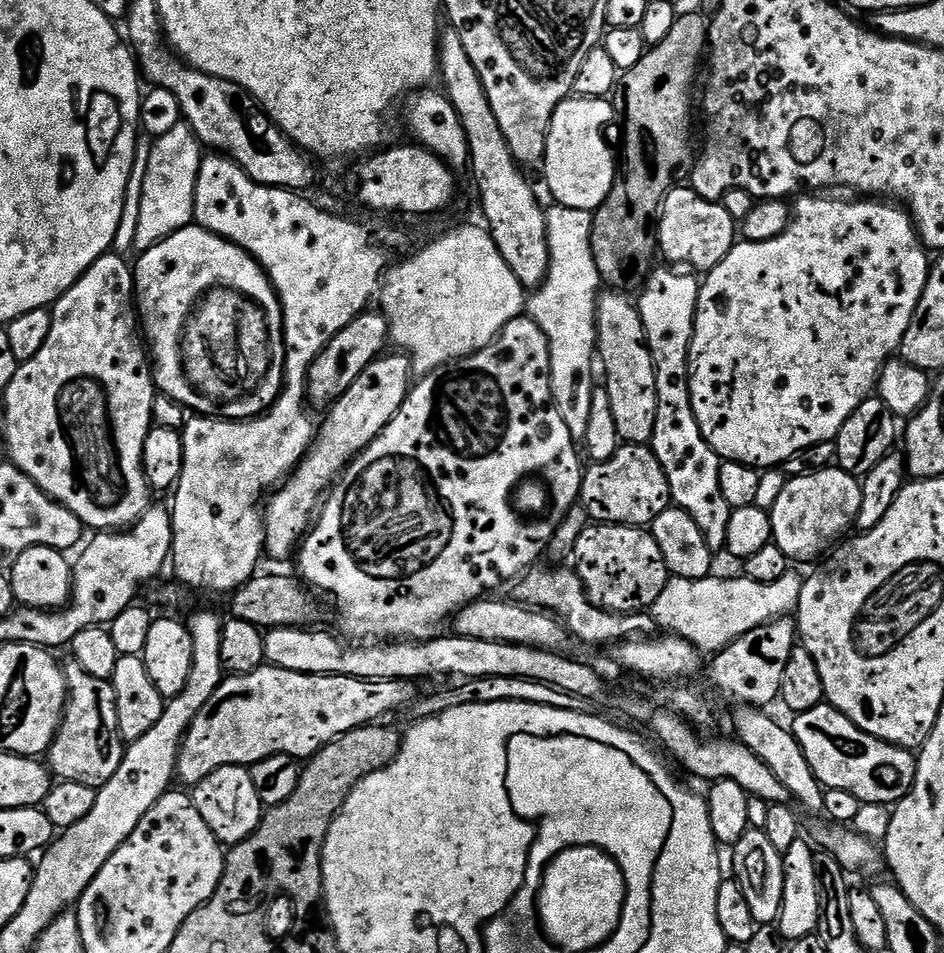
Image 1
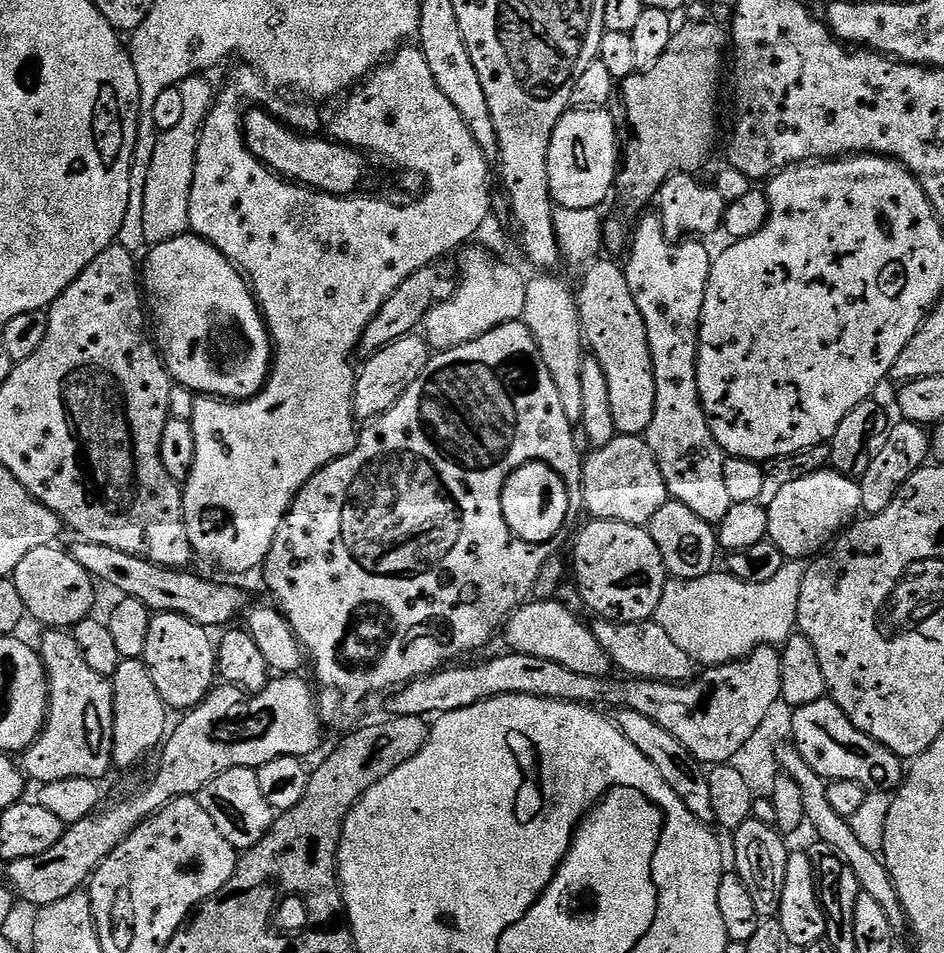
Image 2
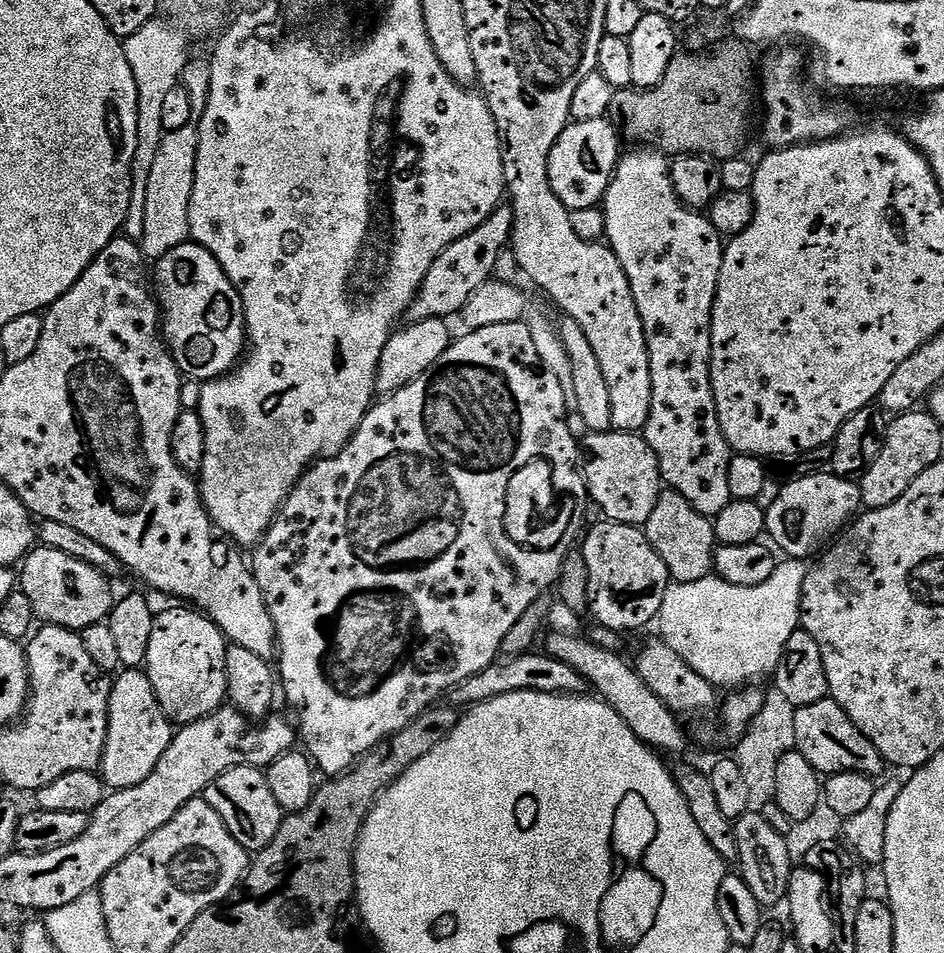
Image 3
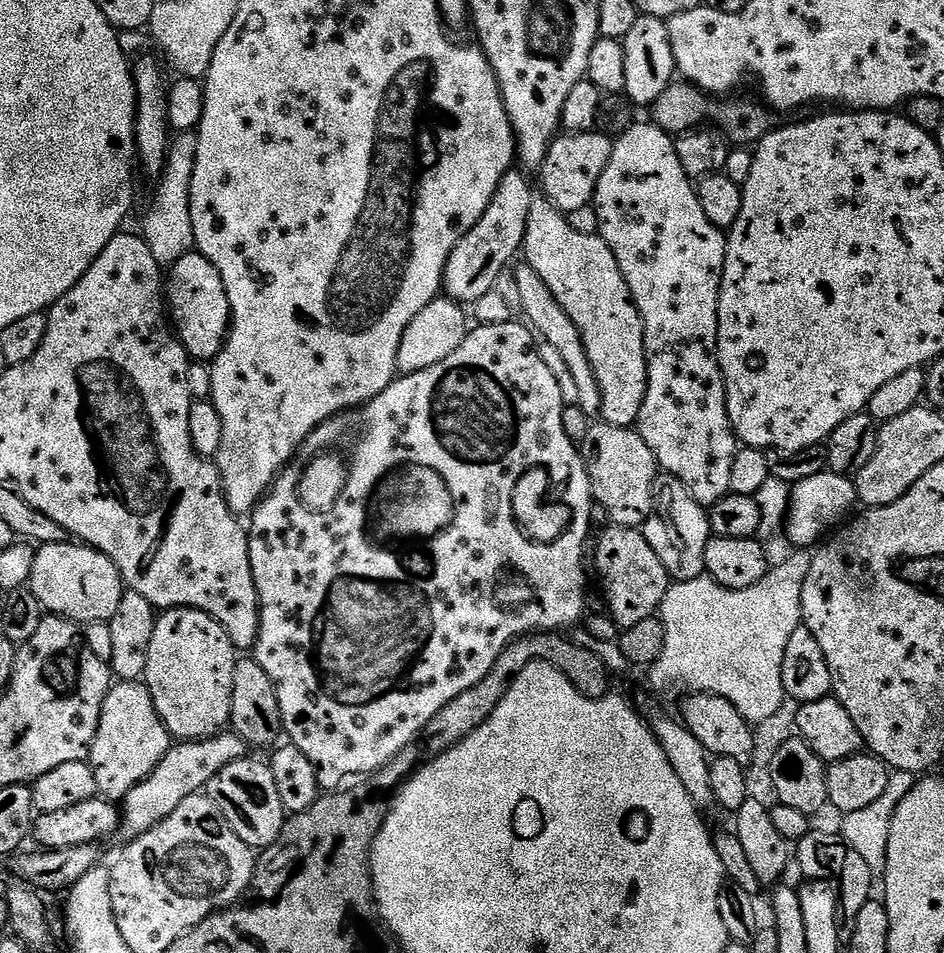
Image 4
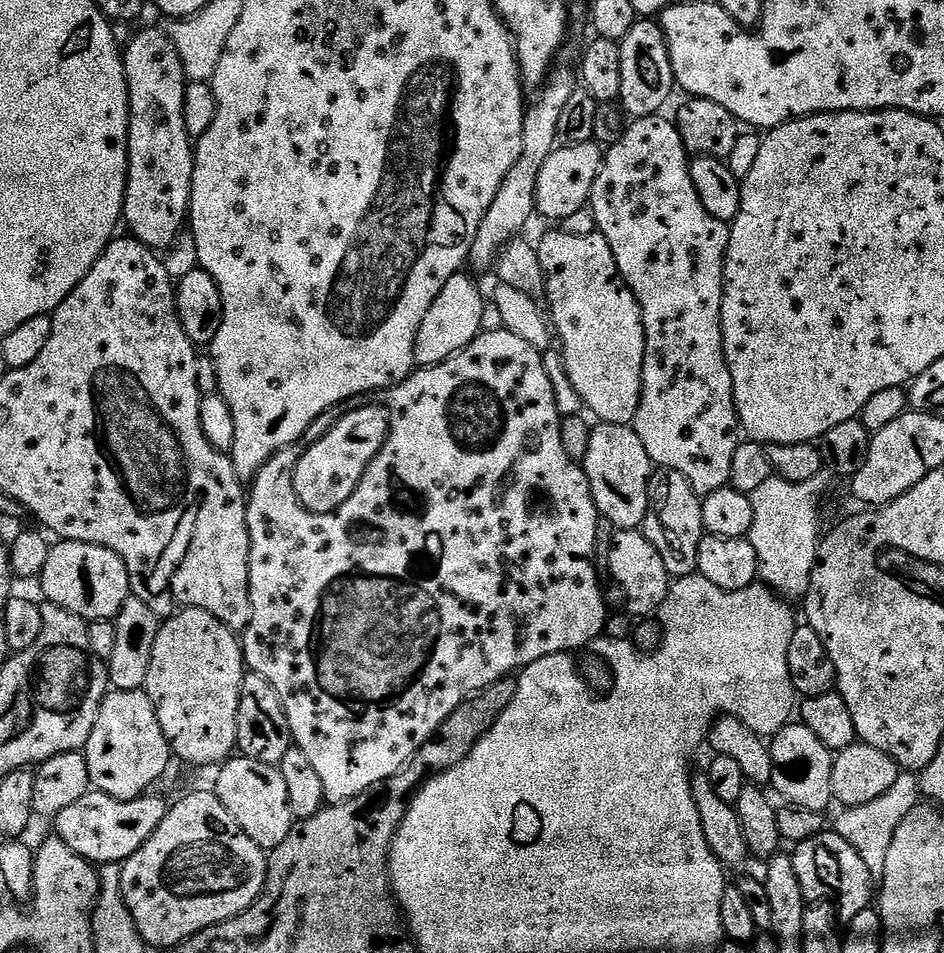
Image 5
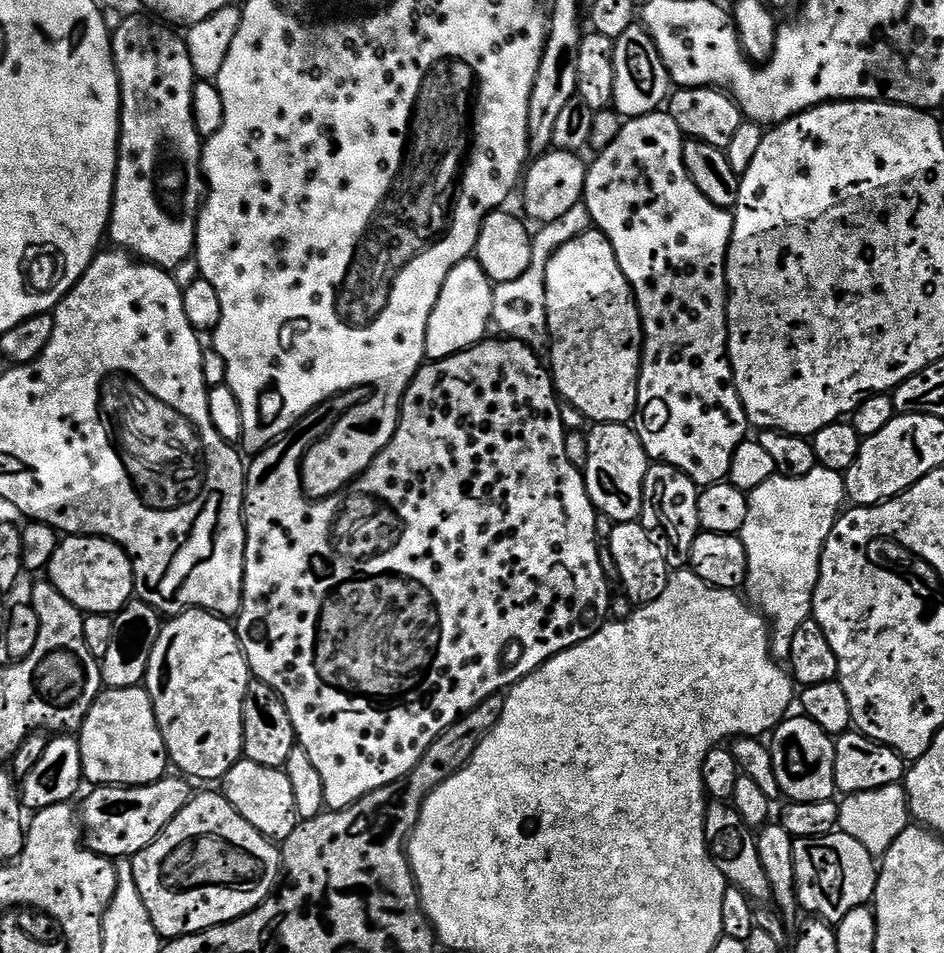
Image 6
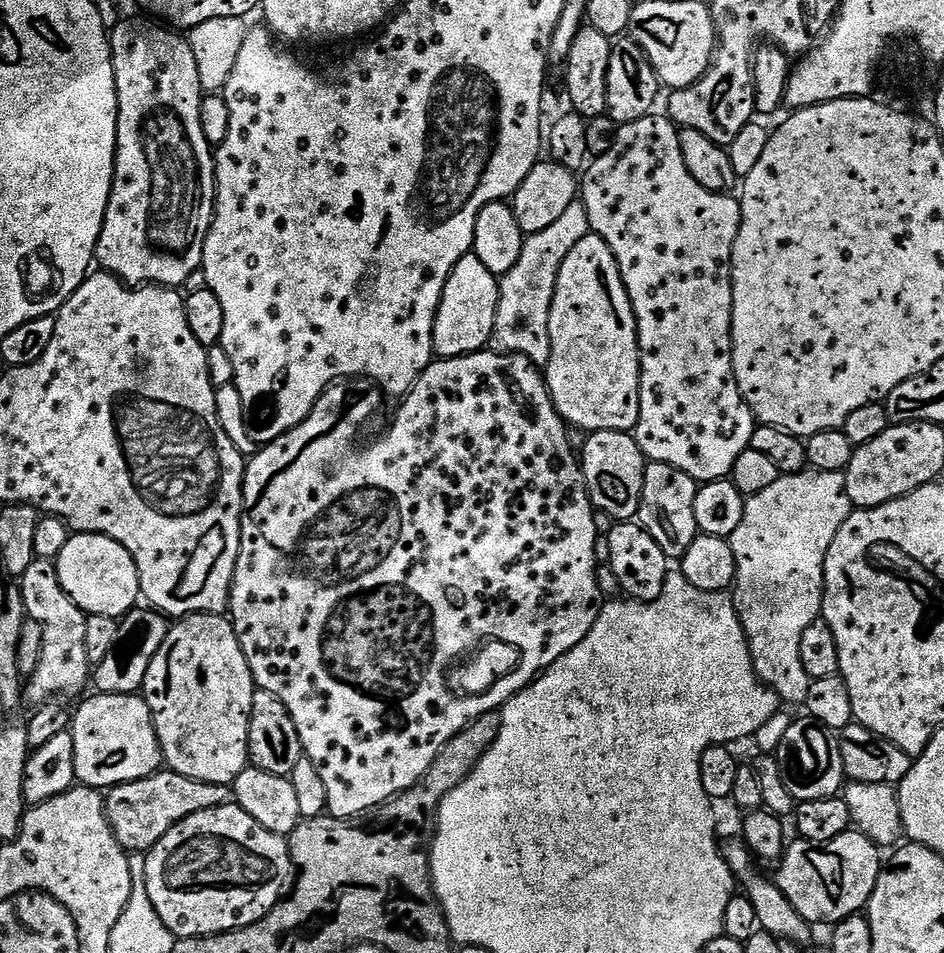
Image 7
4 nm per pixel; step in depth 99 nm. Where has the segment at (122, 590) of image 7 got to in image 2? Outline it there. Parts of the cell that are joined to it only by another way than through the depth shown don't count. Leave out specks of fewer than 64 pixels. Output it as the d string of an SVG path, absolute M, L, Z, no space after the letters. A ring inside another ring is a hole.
M47 544L38 550L30 550L30 554L26 554L22 562L18 562L10 578L22 593L22 602L26 602L29 617L45 624L45 629L71 630L78 622L93 615L97 585L89 572L78 566L71 551L64 549L63 552L60 546Z

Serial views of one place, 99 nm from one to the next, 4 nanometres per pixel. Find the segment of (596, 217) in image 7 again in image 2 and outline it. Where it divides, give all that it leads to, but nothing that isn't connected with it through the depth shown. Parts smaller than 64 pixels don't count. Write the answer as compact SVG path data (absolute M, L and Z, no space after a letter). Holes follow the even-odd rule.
M645 215L630 240L630 251L627 253L628 264L624 273L628 284L632 287L634 302L638 302L638 310L646 322L646 338L650 342L650 358L654 366L654 419L646 433L646 439L658 466L662 470L662 478L668 487L669 497L682 506L690 506L698 518L706 523L719 526L722 518L730 514L733 504L726 490L726 477L722 474L726 453L720 449L714 434L708 425L704 407L698 392L698 350L700 349L700 319L702 306L706 298L706 286L712 273L713 253L708 253L704 244L695 244L695 239L688 238L685 244L671 244L669 233L660 224L659 215Z

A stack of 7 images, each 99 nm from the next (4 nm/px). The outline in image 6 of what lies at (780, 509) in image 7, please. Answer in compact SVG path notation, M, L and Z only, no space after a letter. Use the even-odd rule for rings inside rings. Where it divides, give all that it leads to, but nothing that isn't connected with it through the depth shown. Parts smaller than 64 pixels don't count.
M817 466L802 478L779 474L771 476L766 482L762 482L762 486L747 493L747 497L746 522L738 534L746 546L748 559L748 573L742 592L748 603L768 621L772 631L773 657L784 662L791 654L793 634L812 614L814 590L820 577L822 550L830 538L830 530L834 530L836 520L846 504L844 478L839 472Z

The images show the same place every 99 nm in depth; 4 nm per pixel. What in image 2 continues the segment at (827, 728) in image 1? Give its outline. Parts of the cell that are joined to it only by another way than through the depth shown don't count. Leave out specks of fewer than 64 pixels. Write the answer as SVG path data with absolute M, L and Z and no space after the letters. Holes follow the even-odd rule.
M831 698L810 702L810 706L795 709L790 740L802 758L810 762L812 769L829 782L852 782L868 792L890 793L895 793L904 782L906 768L900 765L903 764L901 757L858 730Z

